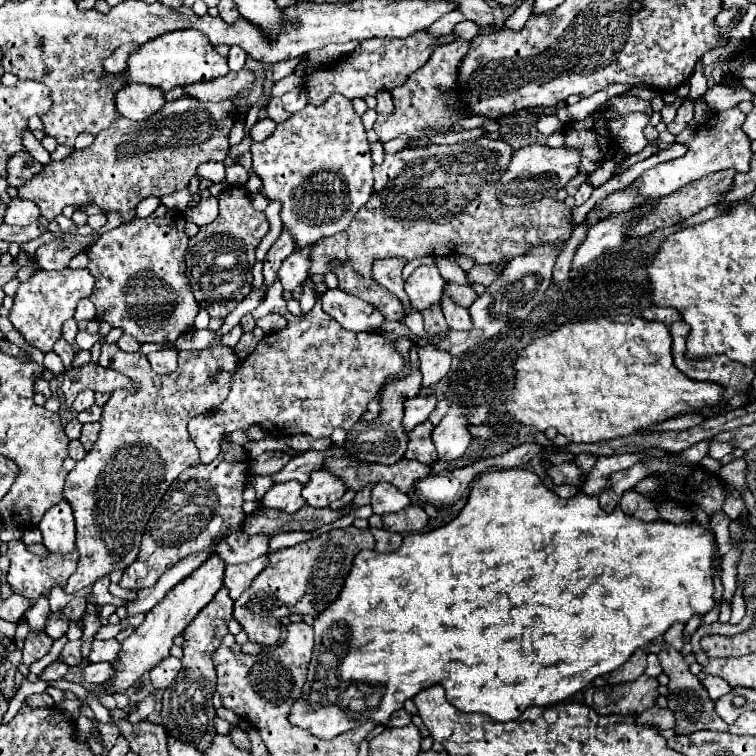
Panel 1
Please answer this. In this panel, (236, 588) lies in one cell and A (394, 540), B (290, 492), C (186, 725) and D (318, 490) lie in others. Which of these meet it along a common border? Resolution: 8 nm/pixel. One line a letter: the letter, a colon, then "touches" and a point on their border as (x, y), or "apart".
A: apart
B: apart
C: touches (228, 593)
D: apart

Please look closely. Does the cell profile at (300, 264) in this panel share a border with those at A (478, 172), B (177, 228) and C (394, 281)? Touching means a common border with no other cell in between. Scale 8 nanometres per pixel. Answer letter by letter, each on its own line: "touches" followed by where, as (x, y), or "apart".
A: touches (309, 260)
B: apart
C: apart

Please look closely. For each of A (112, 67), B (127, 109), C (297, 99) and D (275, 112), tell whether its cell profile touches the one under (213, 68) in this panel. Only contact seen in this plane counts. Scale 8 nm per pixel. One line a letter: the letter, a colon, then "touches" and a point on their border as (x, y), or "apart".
A: touches (129, 56)
B: touches (148, 85)
C: apart
D: apart

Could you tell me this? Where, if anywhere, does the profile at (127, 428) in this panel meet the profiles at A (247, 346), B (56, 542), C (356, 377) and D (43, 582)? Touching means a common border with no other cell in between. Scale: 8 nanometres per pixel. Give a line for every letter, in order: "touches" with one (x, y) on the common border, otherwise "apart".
A: touches (236, 354)
B: touches (74, 520)
C: touches (191, 438)
D: touches (75, 568)

